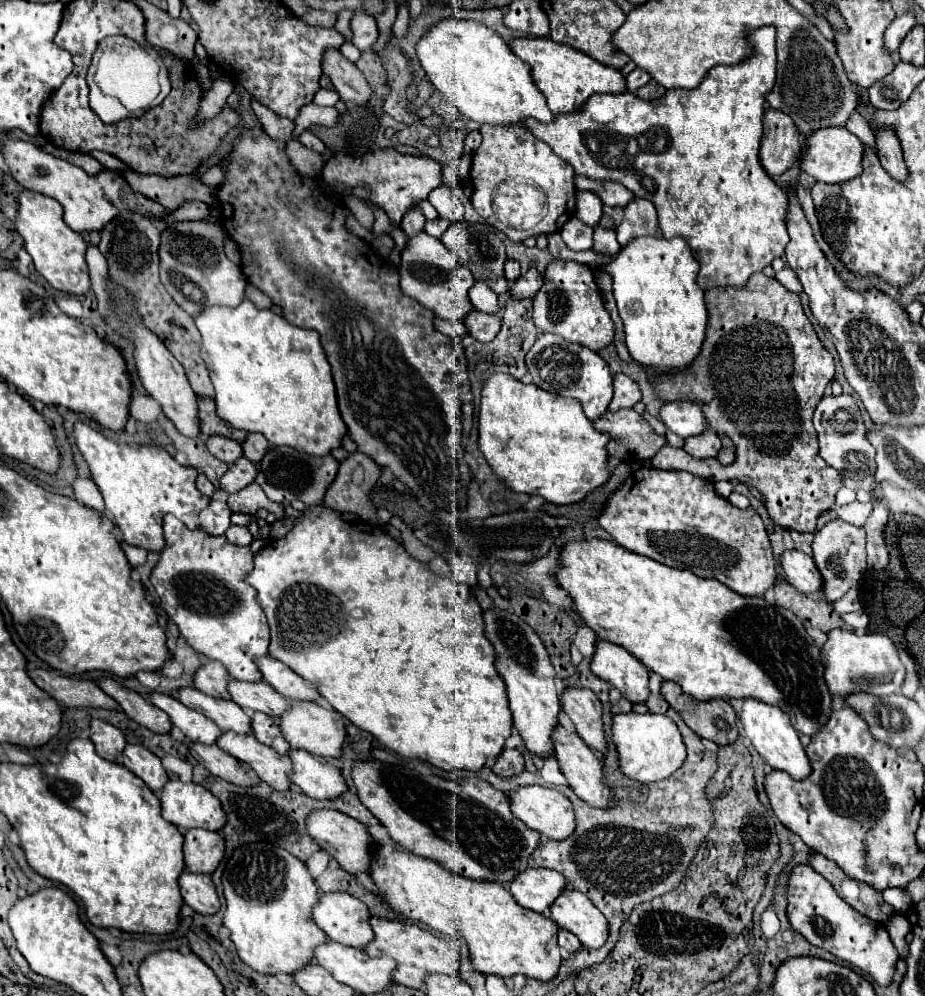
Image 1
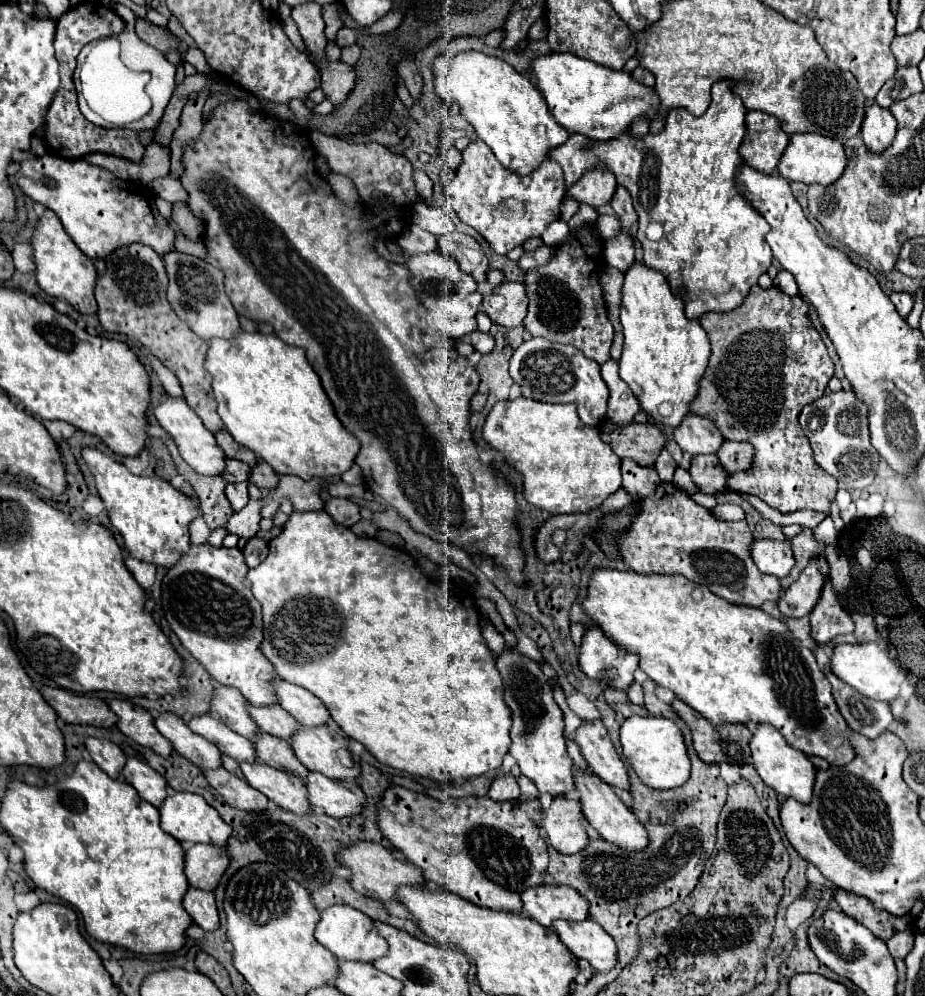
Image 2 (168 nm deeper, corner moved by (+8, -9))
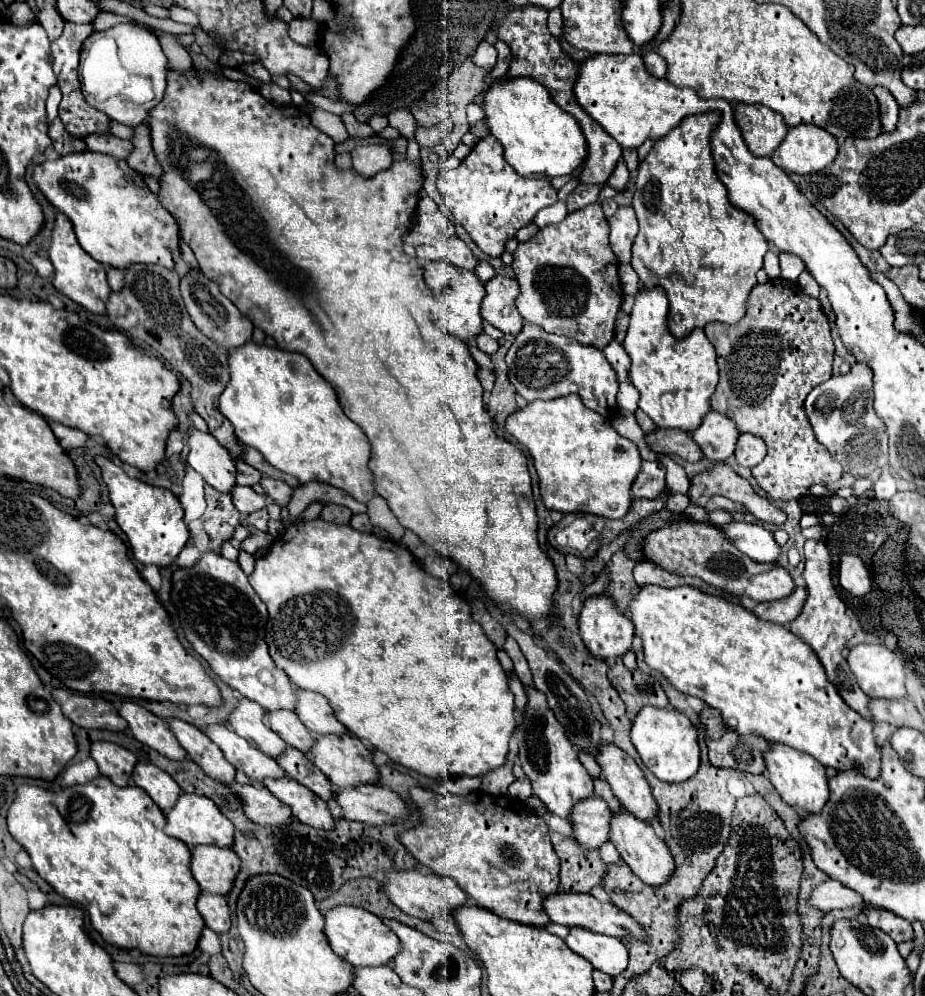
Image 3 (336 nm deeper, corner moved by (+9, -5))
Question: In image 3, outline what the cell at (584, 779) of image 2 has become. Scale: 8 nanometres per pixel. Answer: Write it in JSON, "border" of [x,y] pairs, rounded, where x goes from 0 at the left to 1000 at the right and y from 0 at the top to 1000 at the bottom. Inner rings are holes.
{"border":[[[678,813],[663,819],[663,823],[661,823],[661,845],[667,851],[667,855],[671,857],[671,861],[676,863],[676,867],[684,873],[684,878],[689,882],[693,882],[699,890],[712,892],[712,890],[721,888],[721,884],[728,880],[730,863],[725,859],[725,853],[721,851],[719,843],[715,843],[702,827],[691,825],[684,817],[678,817]]]}

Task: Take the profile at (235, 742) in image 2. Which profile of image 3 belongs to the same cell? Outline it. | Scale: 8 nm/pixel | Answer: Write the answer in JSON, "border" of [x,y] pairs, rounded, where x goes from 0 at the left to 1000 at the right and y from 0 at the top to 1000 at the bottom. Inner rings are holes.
{"border":[[[224,729],[219,733],[228,745],[232,745],[243,761],[256,771],[267,777],[271,785],[284,785],[286,781],[306,781],[308,773],[297,765],[297,761],[284,757],[276,749],[271,749],[267,743],[256,739],[252,733],[245,729]]]}

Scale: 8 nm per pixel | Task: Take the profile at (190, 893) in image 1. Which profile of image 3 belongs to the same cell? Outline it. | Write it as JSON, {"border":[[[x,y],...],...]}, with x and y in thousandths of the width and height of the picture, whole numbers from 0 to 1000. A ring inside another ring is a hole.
{"border":[[[219,896],[213,904],[213,914],[217,916],[224,932],[235,938],[243,938],[250,932],[250,916],[243,900]]]}

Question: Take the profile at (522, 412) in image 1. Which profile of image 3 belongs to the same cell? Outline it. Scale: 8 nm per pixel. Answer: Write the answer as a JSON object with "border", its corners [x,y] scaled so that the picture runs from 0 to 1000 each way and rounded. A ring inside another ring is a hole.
{"border":[[[624,396],[570,406],[565,412],[559,412],[557,416],[550,418],[548,434],[552,438],[557,438],[561,442],[561,446],[572,450],[578,470],[581,470],[581,476],[583,476],[585,498],[587,498],[587,504],[594,512],[602,512],[609,516],[632,514],[632,516],[643,516],[643,518],[669,522],[682,510],[682,504],[684,504],[682,488],[693,474],[691,450],[686,444],[674,440],[658,426],[656,420],[632,410]]]}

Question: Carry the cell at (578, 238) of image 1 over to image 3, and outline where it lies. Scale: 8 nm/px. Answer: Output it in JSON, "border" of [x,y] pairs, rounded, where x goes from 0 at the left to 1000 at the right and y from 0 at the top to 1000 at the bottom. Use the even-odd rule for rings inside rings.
{"border":[[[602,201],[598,207],[591,207],[587,211],[583,211],[576,219],[576,223],[583,227],[583,229],[589,229],[594,225],[604,225],[609,219],[613,217],[613,209],[611,209],[611,203],[609,201]]]}

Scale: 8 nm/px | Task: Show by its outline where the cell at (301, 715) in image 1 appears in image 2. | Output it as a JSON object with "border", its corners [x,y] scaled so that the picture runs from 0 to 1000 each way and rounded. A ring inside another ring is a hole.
{"border":[[[352,727],[337,729],[337,731],[322,731],[314,743],[316,753],[324,765],[339,775],[348,775],[357,781],[385,781],[389,777],[389,769],[374,771],[363,761],[368,751],[374,751],[374,741],[357,739]]]}

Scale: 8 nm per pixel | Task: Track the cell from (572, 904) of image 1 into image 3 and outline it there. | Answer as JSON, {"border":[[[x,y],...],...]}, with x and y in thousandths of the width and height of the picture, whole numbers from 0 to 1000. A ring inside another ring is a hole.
{"border":[[[617,932],[611,946],[622,958],[630,960],[645,974],[650,974],[663,982],[678,974],[680,956],[678,956],[676,948],[669,946],[667,942],[639,938],[639,934]]]}

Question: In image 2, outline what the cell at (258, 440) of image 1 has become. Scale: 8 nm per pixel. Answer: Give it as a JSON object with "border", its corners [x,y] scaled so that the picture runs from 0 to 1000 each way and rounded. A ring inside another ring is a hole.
{"border":[[[279,462],[277,468],[272,468],[268,484],[277,486],[281,492],[290,492],[290,490],[298,488],[298,476],[296,476],[292,466],[288,466],[285,462]]]}

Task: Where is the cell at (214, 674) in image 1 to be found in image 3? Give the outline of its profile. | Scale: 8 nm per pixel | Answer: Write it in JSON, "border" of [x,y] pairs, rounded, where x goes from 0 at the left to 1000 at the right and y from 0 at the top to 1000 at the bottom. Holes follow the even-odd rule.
{"border":[[[258,703],[254,715],[248,719],[248,731],[261,741],[271,743],[284,757],[293,761],[304,759],[310,751],[310,747],[291,729],[286,729],[286,713],[274,703]]]}

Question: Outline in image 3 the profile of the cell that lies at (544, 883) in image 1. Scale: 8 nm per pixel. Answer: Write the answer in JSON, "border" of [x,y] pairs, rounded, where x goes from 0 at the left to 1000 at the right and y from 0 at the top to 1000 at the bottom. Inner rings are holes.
{"border":[[[617,896],[615,898],[598,898],[596,902],[591,902],[591,906],[587,910],[589,910],[596,926],[600,926],[600,928],[626,930],[626,932],[635,932],[635,934],[641,934],[641,936],[648,936],[654,940],[663,940],[663,942],[699,944],[697,934],[691,930],[691,926],[686,926],[686,922],[682,922],[680,918],[676,918],[661,906],[648,906],[639,898],[617,898]]]}

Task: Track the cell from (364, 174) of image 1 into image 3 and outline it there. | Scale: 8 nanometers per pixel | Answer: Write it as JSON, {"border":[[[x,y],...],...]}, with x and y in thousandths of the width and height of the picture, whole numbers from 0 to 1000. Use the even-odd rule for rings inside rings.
{"border":[[[392,145],[392,147],[386,147],[379,153],[379,157],[382,157],[382,169],[395,179],[405,177],[408,173],[416,171],[425,163],[423,151],[416,145]]]}

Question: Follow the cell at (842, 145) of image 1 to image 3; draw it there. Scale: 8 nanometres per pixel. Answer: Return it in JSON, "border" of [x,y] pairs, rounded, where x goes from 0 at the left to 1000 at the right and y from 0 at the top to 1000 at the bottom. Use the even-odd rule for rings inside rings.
{"border":[[[864,124],[864,127],[851,131],[849,141],[836,153],[834,161],[838,163],[838,167],[849,171],[851,175],[879,175],[901,163],[905,149],[907,149],[905,141],[898,135],[894,135],[894,131],[890,131],[881,124]]]}

